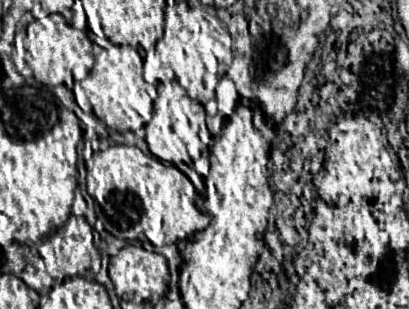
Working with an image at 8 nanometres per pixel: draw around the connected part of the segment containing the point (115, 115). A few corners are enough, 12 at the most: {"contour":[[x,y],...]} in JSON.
{"contour":[[129,45],[81,81],[93,113],[119,133],[145,127],[153,103]]}

